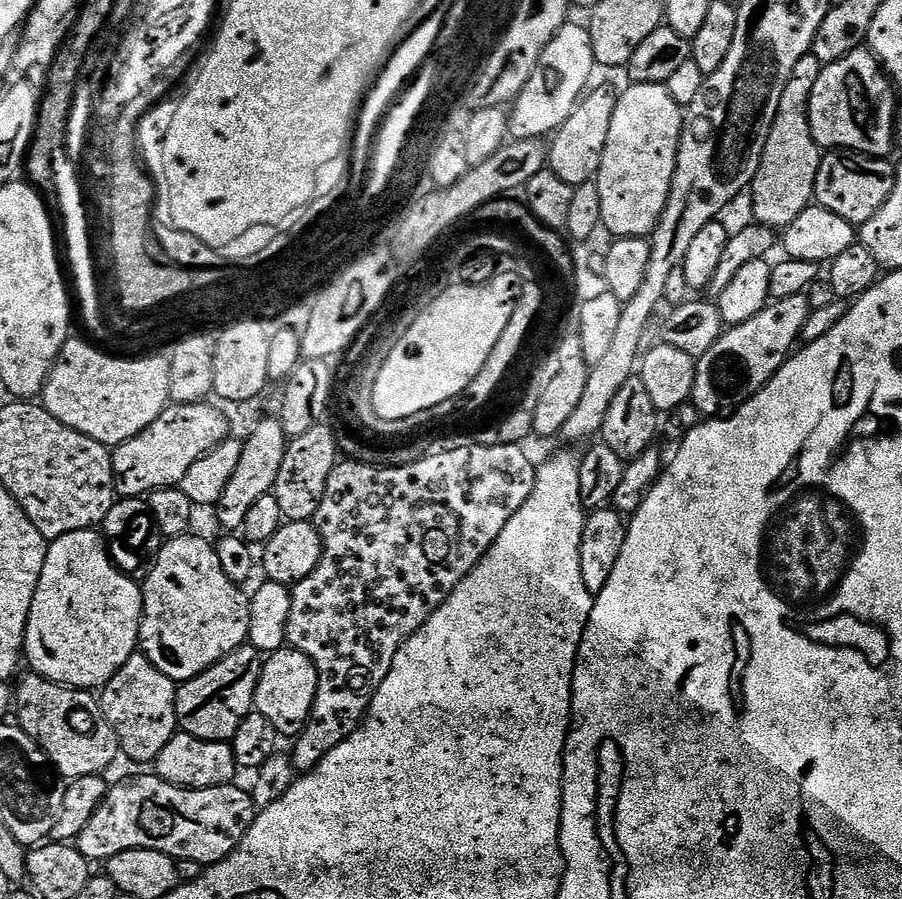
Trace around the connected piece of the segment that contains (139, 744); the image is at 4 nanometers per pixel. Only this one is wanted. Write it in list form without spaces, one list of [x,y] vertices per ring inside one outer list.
[[[143,654],[131,656],[128,661],[110,678],[110,682],[104,685],[98,696],[98,703],[104,713],[104,720],[111,728],[113,737],[119,751],[124,752],[132,760],[140,764],[151,765],[162,754],[166,742],[170,742],[172,736],[177,735],[176,727],[176,690],[177,681],[171,680],[162,670],[158,670],[149,662]]]

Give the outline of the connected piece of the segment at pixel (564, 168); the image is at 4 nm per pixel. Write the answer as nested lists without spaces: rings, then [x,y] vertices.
[[[594,88],[581,99],[563,126],[556,129],[550,140],[552,149],[549,147],[546,152],[547,167],[558,174],[562,182],[573,186],[589,183],[600,169],[602,150],[606,150],[606,134],[610,130],[610,118],[614,118],[617,93],[608,88]]]

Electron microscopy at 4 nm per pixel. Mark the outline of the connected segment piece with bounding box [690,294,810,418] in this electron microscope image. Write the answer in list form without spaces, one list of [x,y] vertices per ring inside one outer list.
[[[801,294],[785,300],[772,300],[767,308],[754,314],[754,318],[741,324],[731,325],[720,335],[718,342],[714,342],[714,346],[710,346],[710,350],[706,350],[706,354],[702,354],[697,359],[691,407],[696,407],[701,412],[701,417],[716,418],[723,413],[720,412],[723,408],[729,407],[728,409],[735,410],[741,404],[745,404],[751,396],[761,392],[774,373],[793,355],[800,340],[802,326],[806,326],[809,311],[809,299],[807,295]]]

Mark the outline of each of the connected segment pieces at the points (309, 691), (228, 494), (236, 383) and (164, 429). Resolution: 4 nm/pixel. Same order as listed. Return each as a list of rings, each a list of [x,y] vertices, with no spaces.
[[[285,646],[265,659],[264,669],[256,687],[255,711],[262,713],[276,727],[281,737],[295,737],[312,714],[318,690],[316,663],[297,648]]]
[[[279,419],[260,420],[253,426],[248,440],[243,441],[237,469],[215,504],[218,522],[225,533],[239,533],[246,522],[246,514],[250,514],[250,506],[254,506],[258,498],[269,495],[275,489],[278,470],[282,470],[282,458],[286,458],[289,439]]]
[[[237,319],[224,333],[216,336],[216,349],[214,350],[214,386],[213,393],[232,404],[244,404],[252,400],[264,387],[270,384],[268,379],[268,359],[270,351],[270,332],[261,321]]]
[[[211,403],[198,404],[172,404],[164,409],[164,413],[146,430],[142,430],[134,438],[115,445],[111,449],[112,469],[117,493],[124,498],[144,498],[151,492],[164,488],[175,489],[181,482],[183,475],[190,470],[194,462],[201,459],[208,452],[229,439],[228,420],[216,408],[211,408]]]

